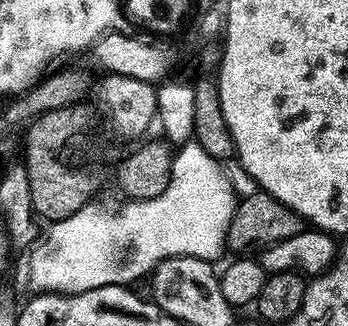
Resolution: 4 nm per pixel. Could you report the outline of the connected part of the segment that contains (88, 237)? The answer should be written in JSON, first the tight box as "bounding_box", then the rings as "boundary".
{"bounding_box":[28,142,238,294],"boundary":[[[195,142],[179,145],[172,157],[169,185],[158,197],[149,200],[132,200],[116,214],[95,208],[89,202],[65,220],[53,223],[48,237],[41,239],[31,249],[28,260],[28,280],[40,294],[71,294],[85,292],[111,284],[131,285],[149,275],[157,264],[171,256],[193,256],[199,260],[216,262],[226,252],[228,227],[236,213],[238,197],[224,173],[221,161],[210,158],[206,150]]]}

